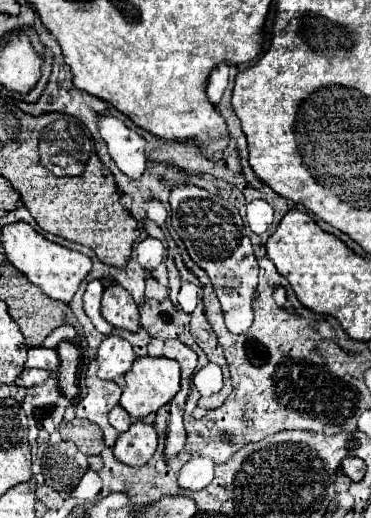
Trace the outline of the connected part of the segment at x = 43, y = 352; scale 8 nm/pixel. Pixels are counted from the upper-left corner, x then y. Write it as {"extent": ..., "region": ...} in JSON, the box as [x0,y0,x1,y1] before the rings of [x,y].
{"extent":[26,348,60,376],"region":[[[30,348],[26,368],[42,368],[48,370],[52,376],[56,376],[60,368],[60,360],[54,348]]]}

